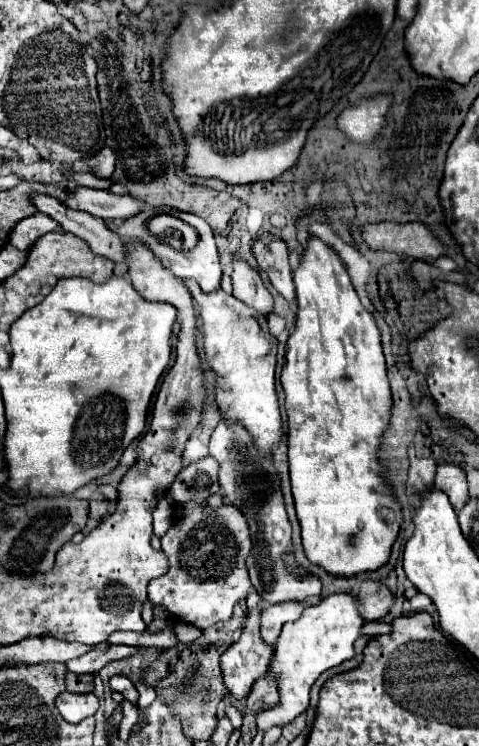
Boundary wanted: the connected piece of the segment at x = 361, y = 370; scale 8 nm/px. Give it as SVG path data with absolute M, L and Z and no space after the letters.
M308 235L306 247L294 269L296 287L296 331L286 343L286 363L282 369L282 387L288 413L288 459L290 481L296 503L296 515L302 527L302 545L306 557L332 575L356 575L382 567L392 543L398 537L402 513L400 505L380 477L376 449L382 431L388 427L390 385L382 353L380 329L372 313L356 295L348 271L338 253L316 235Z

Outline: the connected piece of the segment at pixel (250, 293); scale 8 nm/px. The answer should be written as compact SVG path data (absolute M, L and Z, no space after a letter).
M234 257L234 273L232 273L234 297L254 307L262 315L272 311L272 295L264 287L264 281L258 271L250 267L250 263L242 257Z

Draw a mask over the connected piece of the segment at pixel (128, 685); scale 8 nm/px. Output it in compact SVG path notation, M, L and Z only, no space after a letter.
M116 675L116 677L110 679L110 689L122 693L124 699L128 699L128 701L136 701L138 699L138 691L136 691L134 683L130 679L122 677L122 675Z

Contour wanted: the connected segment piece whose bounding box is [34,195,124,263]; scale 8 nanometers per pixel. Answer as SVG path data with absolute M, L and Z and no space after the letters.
M34 195L34 205L38 207L38 211L58 221L64 231L70 231L86 241L94 253L104 255L114 263L124 261L124 239L118 233L110 231L102 219L92 217L84 211L68 209L50 195Z

